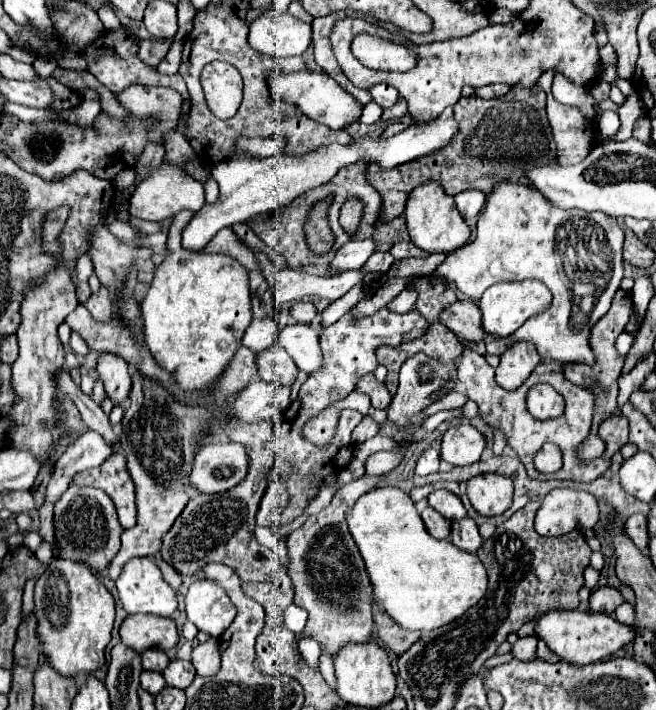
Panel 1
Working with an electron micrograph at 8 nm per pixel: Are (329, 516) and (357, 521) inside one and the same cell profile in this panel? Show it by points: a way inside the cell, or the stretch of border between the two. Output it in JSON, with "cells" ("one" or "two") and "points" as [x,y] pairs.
{"cells":"two","points":[[372,600],[370,578],[368,577],[362,556],[359,554],[357,545],[350,533],[347,521],[345,520],[345,514],[362,495],[377,488]]}

